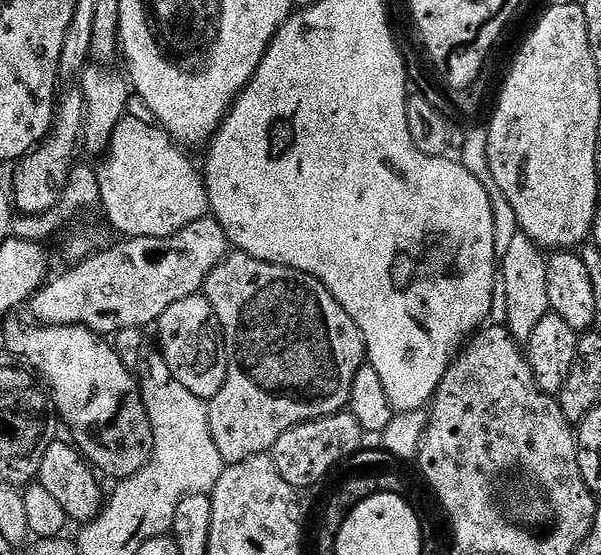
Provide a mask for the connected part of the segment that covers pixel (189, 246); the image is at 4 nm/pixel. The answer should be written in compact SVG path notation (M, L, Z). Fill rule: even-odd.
M213 216L198 219L167 238L126 238L118 241L115 246L99 249L83 262L71 265L67 274L51 277L30 298L29 317L44 326L83 326L103 336L118 334L121 330L138 330L141 326L153 327L158 318L172 308L172 304L199 293L205 287L212 268L225 260L231 249L224 228L220 228Z

